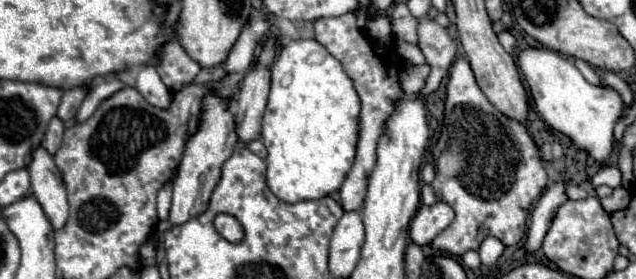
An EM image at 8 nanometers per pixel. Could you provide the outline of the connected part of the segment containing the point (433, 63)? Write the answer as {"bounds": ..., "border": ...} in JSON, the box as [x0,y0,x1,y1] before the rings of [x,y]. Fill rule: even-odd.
{"bounds":[418,19,458,95],"border":[[[424,19],[418,23],[418,37],[420,37],[418,45],[426,57],[426,63],[432,67],[432,71],[426,79],[426,87],[422,89],[422,93],[428,95],[438,89],[442,77],[448,73],[448,69],[456,57],[458,45],[448,35],[448,31],[432,19]]]}

